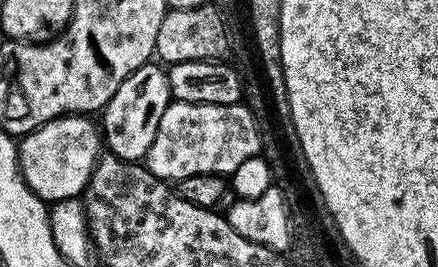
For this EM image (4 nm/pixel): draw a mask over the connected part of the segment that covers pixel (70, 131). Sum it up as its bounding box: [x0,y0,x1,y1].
[19,115,102,203]

